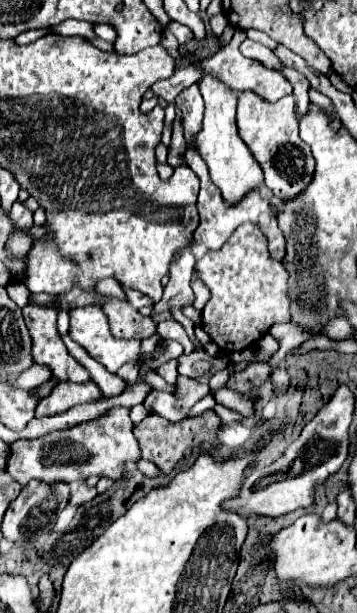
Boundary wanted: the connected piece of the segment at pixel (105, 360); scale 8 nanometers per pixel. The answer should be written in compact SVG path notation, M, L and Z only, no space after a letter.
M100 304L74 308L70 312L70 338L78 342L108 372L116 372L128 360L143 359L142 340L112 338L108 318Z

